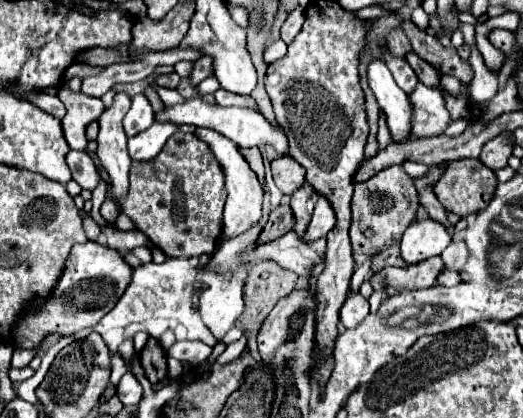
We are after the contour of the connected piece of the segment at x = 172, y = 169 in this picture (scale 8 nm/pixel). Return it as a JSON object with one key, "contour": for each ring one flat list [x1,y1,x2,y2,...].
{"contour":[[175,131,165,149,153,159,149,165,131,165,129,173,129,197,125,197,123,213,137,221,137,229,143,231,155,247,159,247,169,257,201,257,211,255,215,251,217,233,223,221,223,205,225,205,225,187,223,173,217,161,213,161,213,153,209,153,207,145,193,133]]}

